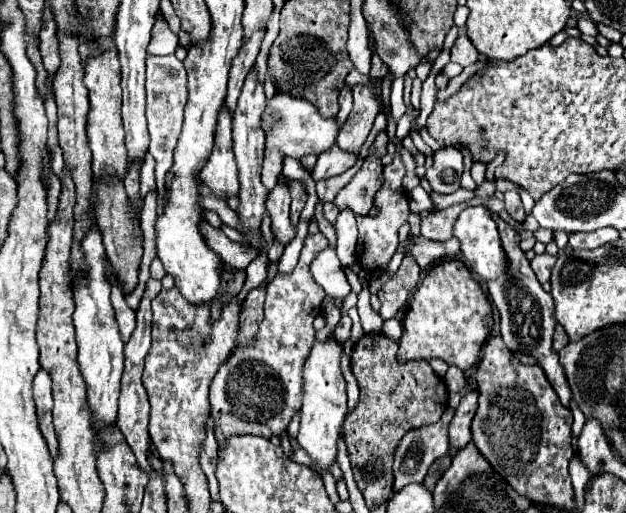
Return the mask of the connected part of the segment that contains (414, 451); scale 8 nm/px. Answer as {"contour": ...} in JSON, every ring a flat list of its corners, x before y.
{"contour":[[447,407,437,423,421,427,421,429,411,429,409,433,405,433,405,437,399,441,397,453,393,457,393,477,395,477,393,479,393,491,399,491,399,489,403,489,405,485,411,485,411,483,423,483,425,473,431,467,431,463,449,453,447,429,449,429,449,421,453,419,453,413,455,411,451,407]]}

